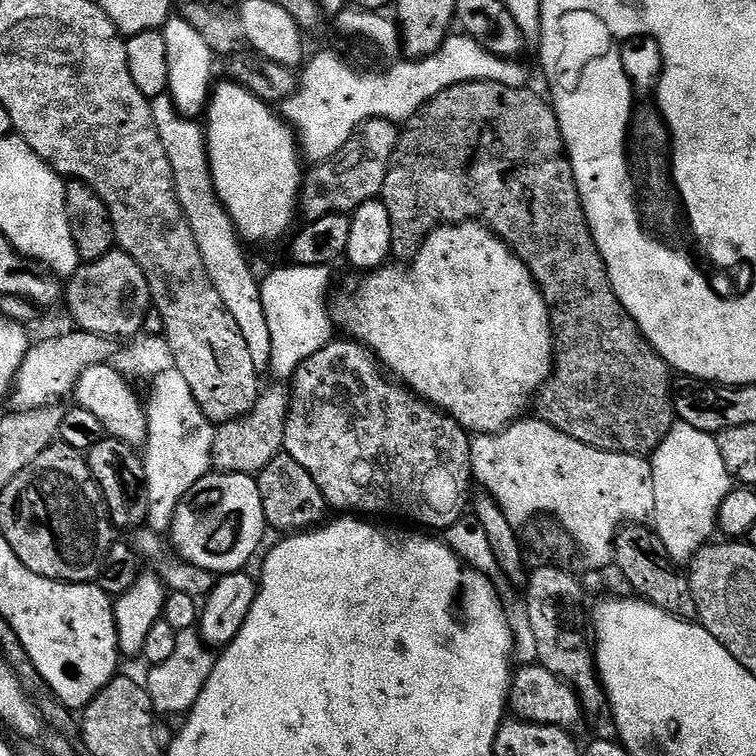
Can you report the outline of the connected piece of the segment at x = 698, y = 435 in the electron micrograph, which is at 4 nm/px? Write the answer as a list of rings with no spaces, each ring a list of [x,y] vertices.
[[[676,422],[656,451],[651,453],[650,461],[655,491],[654,531],[661,549],[673,561],[691,561],[697,549],[709,543],[715,537],[712,535],[717,535],[720,507],[734,487],[726,462],[722,462],[722,450],[718,450],[713,433]]]

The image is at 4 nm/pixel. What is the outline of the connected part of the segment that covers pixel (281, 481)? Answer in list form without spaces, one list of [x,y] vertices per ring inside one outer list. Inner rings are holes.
[[[287,454],[276,456],[256,476],[258,494],[262,494],[264,522],[269,529],[277,528],[280,534],[295,534],[325,523],[330,509],[318,482],[298,466]],[[325,515],[325,516],[324,516]]]

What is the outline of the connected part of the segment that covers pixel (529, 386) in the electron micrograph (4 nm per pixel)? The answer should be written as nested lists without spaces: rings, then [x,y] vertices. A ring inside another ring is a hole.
[[[479,222],[463,224],[441,224],[422,242],[416,256],[407,267],[400,269],[383,266],[369,271],[364,281],[356,288],[353,296],[335,297],[331,318],[337,329],[344,328],[343,335],[362,344],[372,351],[372,355],[403,387],[413,392],[421,400],[428,401],[433,408],[447,412],[450,418],[459,422],[469,434],[499,433],[509,424],[513,424],[525,415],[524,407],[539,392],[540,387],[552,375],[554,359],[554,341],[552,339],[552,320],[548,317],[548,307],[540,294],[540,288],[534,282],[530,270],[519,260],[504,241],[499,240],[492,231]]]

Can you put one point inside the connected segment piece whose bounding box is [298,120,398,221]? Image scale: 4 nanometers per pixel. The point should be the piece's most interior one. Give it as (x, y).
(357, 173)

